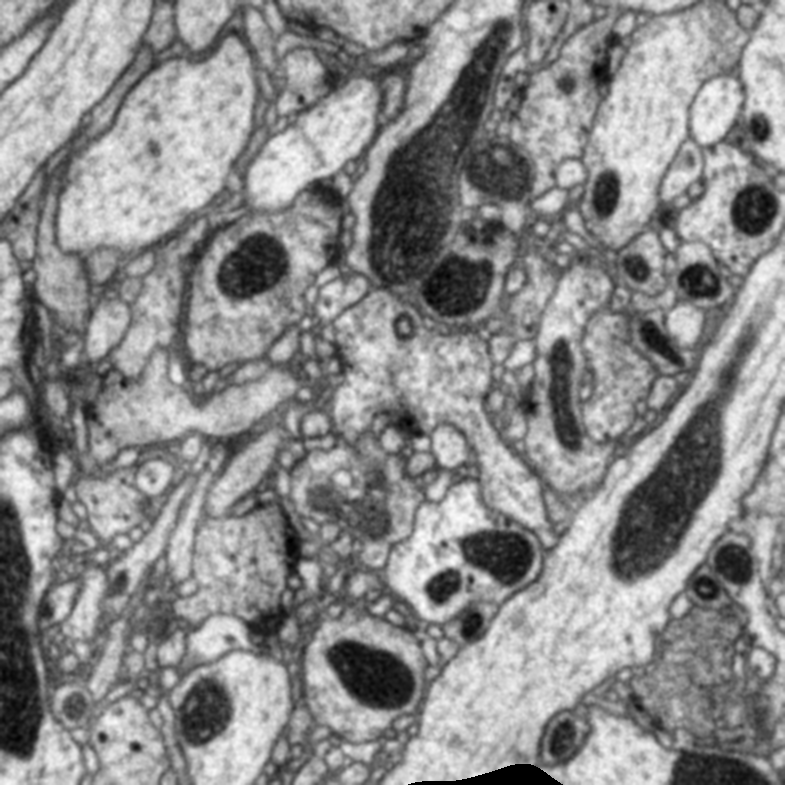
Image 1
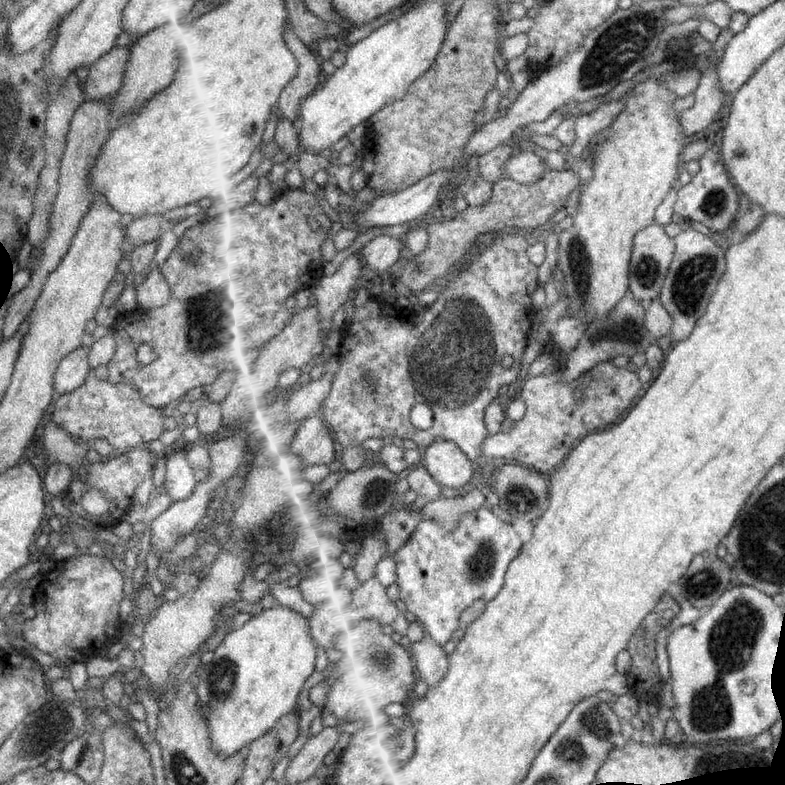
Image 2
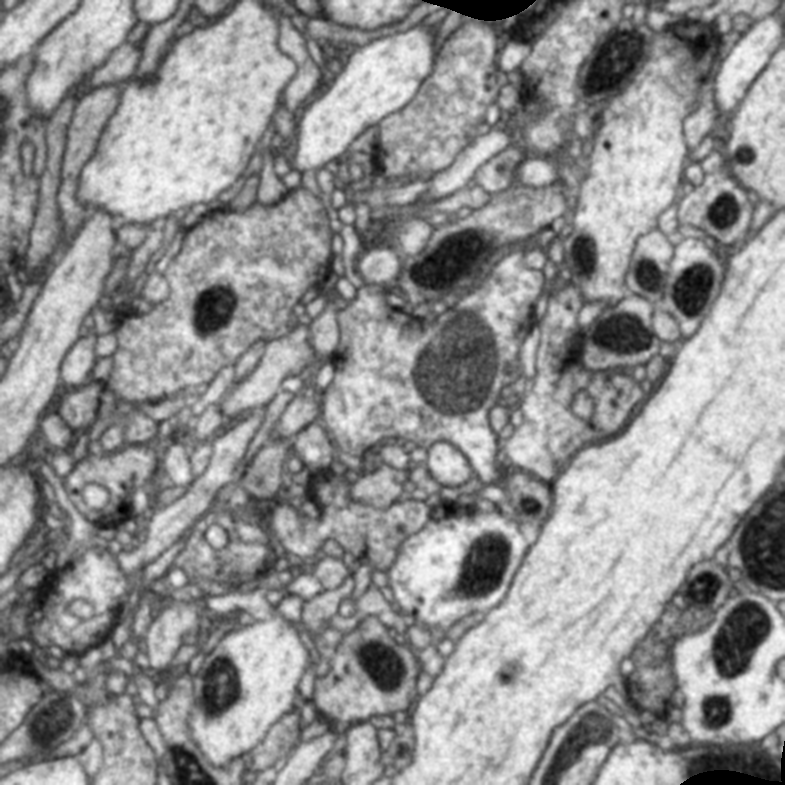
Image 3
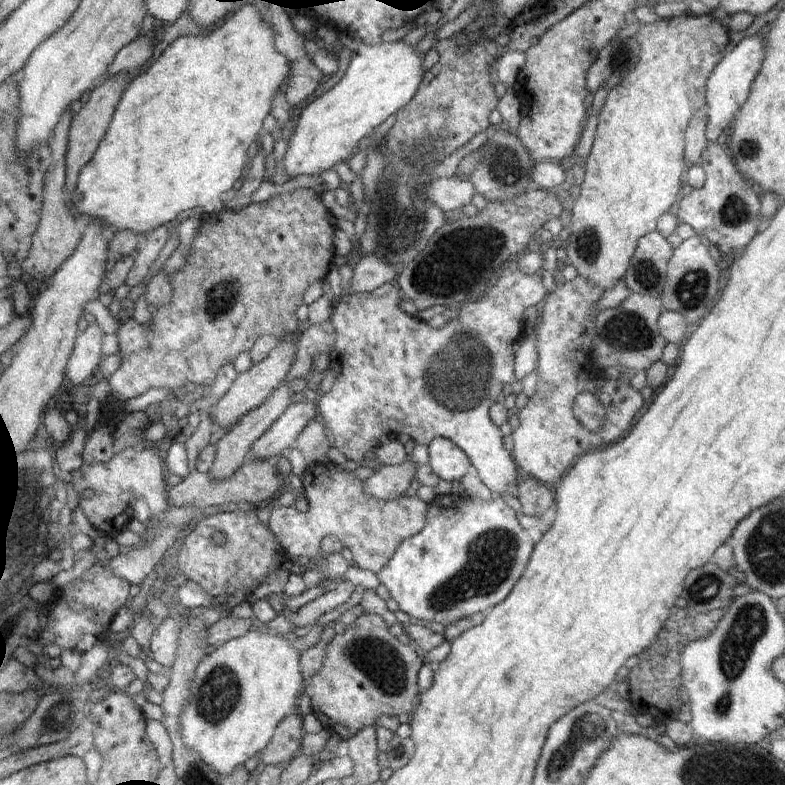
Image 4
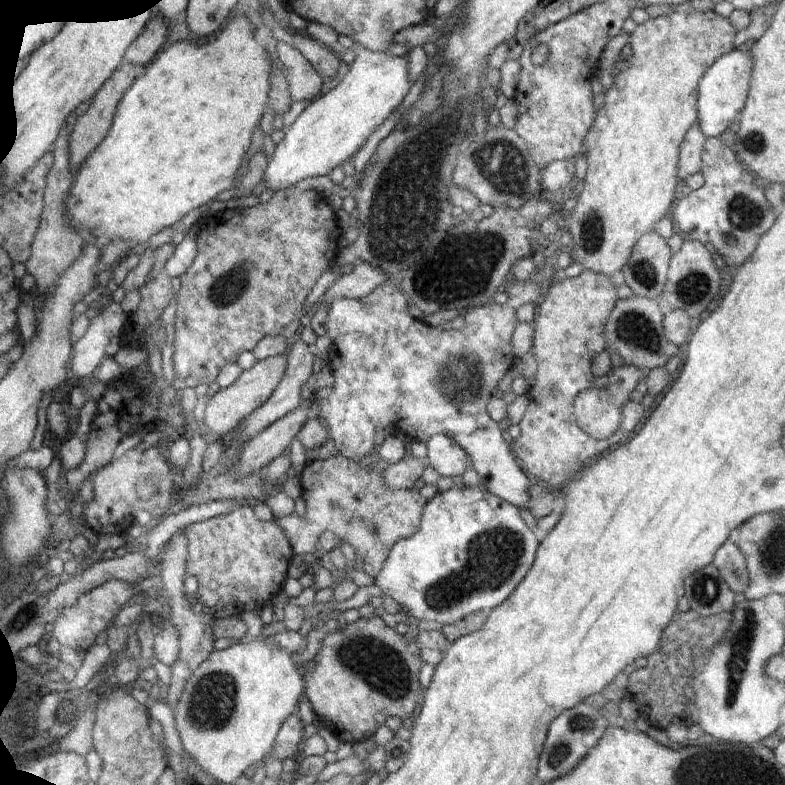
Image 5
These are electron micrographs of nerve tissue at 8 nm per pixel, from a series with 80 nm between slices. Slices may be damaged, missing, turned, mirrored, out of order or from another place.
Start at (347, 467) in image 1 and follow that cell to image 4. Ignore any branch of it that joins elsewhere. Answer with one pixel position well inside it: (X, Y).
(372, 529)

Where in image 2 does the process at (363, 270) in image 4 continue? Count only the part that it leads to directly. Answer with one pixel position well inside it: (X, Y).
(382, 255)

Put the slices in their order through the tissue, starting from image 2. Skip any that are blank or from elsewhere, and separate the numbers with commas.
2, 3, 4, 5, 1

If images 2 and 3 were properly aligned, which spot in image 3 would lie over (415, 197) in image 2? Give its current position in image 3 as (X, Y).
(416, 202)

